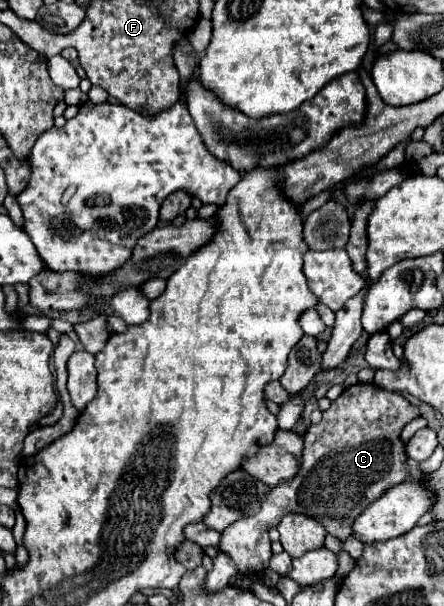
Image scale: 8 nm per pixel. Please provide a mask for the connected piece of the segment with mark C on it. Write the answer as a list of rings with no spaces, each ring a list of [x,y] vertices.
[[[364,383],[344,389],[344,393],[332,401],[330,409],[324,411],[322,421],[308,427],[304,435],[302,465],[296,477],[272,487],[254,517],[240,519],[226,527],[218,543],[220,551],[224,551],[242,573],[266,569],[268,559],[272,557],[268,531],[288,513],[314,517],[340,541],[352,537],[354,531],[350,523],[354,523],[370,503],[382,497],[386,489],[410,479],[406,443],[400,439],[400,433],[404,425],[418,415],[418,407],[400,393]]]

